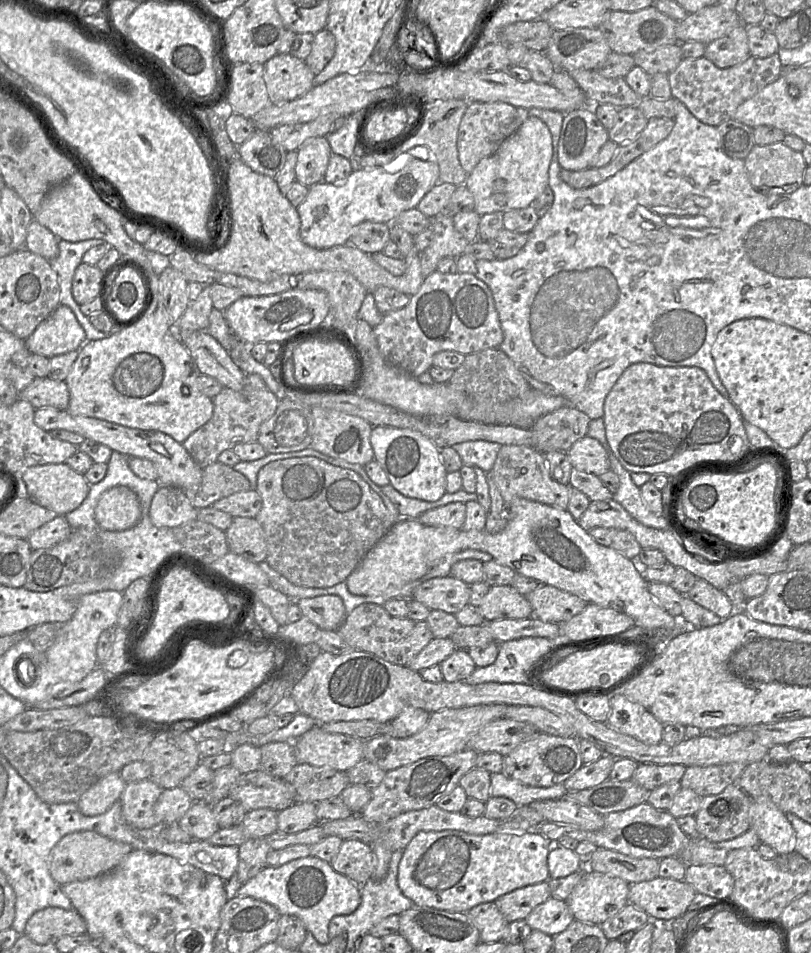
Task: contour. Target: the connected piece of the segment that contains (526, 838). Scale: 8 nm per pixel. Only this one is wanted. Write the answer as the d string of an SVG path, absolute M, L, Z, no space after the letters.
M459 830L421 831L404 848L398 866L397 884L414 905L449 912L468 912L471 908L494 902L515 889L548 881L548 854L553 846L538 830L525 833L469 834Z

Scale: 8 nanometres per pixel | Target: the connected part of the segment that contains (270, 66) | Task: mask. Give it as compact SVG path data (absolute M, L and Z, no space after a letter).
M277 53L263 64L265 83L272 104L281 104L306 94L314 86L315 74L305 60L291 53Z

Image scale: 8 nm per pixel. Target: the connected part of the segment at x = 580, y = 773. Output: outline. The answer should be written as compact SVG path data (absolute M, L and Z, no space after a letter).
M604 754L599 760L588 765L583 765L563 784L568 792L592 788L609 779L613 768L614 757Z

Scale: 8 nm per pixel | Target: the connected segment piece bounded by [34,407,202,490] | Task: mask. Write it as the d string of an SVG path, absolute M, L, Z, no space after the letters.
M55 407L37 408L34 412L34 422L46 431L68 430L80 434L85 439L103 444L112 451L117 451L127 457L147 459L154 464L158 474L158 482L161 485L185 490L199 485L202 480L202 467L191 457L181 443L160 431L125 427L93 417L73 415L67 410L59 410Z

